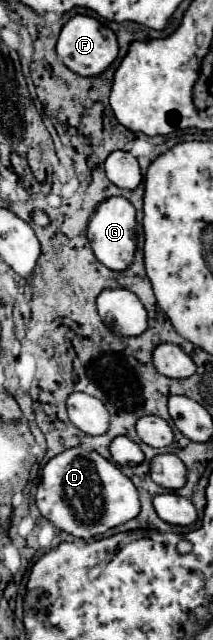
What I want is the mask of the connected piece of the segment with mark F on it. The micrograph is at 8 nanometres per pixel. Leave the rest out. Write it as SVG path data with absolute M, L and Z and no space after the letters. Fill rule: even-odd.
M74 16L70 18L62 32L60 32L60 38L58 38L58 56L60 60L76 74L80 76L98 76L102 74L116 58L118 58L118 42L116 42L116 34L100 24L96 18L90 18L90 16Z

